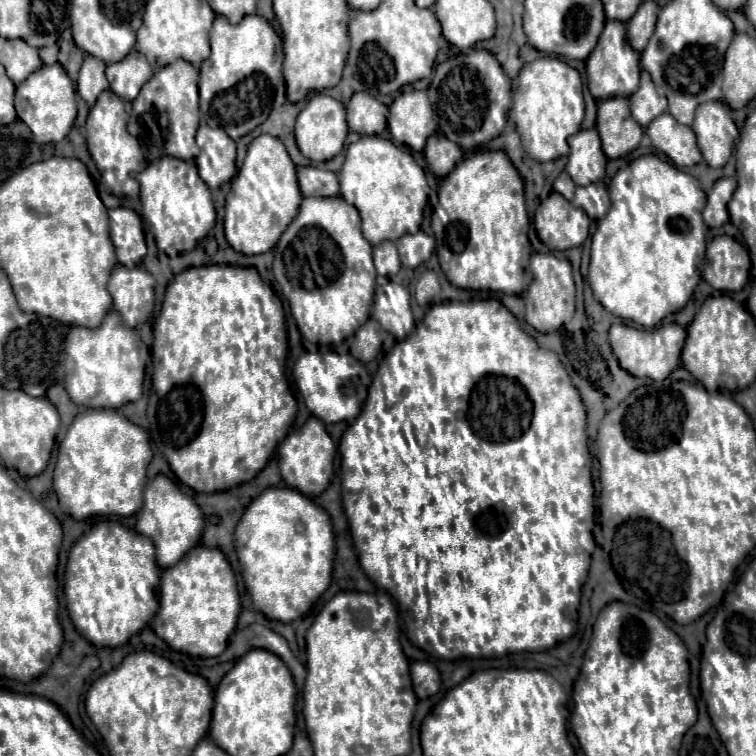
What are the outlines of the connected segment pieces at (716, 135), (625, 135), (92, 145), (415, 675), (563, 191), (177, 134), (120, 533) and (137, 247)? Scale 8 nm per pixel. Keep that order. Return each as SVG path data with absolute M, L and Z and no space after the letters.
M720 101L702 103L696 109L692 129L698 137L698 147L706 163L710 167L724 167L732 155L734 139L738 137L729 106Z
M606 99L598 105L596 129L608 159L618 159L634 151L642 139L642 127L632 119L628 99Z
M102 91L96 105L90 109L88 113L88 121L86 121L86 137L88 137L88 151L98 167L98 171L102 173L104 181L108 183L108 191L118 195L118 197L132 197L136 199L140 193L138 187L138 179L136 175L140 171L144 171L144 167L148 165L144 159L144 153L140 149L140 143L136 141L136 137L132 137L128 133L128 113L124 109L122 99L108 91Z
M414 661L410 665L414 693L418 699L428 699L438 693L440 689L440 673L438 669L428 661Z
M562 171L562 173L558 175L558 179L554 181L554 189L570 201L570 199L574 197L574 189L576 189L576 185L574 185L574 181L570 179L570 175L568 175L566 171Z
M178 59L162 69L158 69L154 73L154 77L142 87L140 95L134 99L132 107L136 113L136 105L140 103L140 107L162 107L164 113L168 115L168 139L164 145L164 153L172 155L176 159L184 159L184 161L192 161L196 155L196 129L200 123L200 109L198 109L198 67L194 67L192 63Z
M100 521L70 549L64 585L68 613L78 633L96 647L118 647L124 645L132 635L140 633L158 609L158 585L160 567L156 565L152 541L116 521Z
M128 207L110 209L110 239L124 267L138 267L146 257L142 219Z

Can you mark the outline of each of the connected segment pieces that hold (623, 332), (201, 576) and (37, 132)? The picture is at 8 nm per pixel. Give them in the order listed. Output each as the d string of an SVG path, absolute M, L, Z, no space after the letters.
M624 323L610 327L610 345L620 361L620 367L634 377L650 377L654 381L664 381L680 365L680 351L684 347L684 339L686 327L680 327L678 323L660 325L652 331L630 327Z
M204 545L194 547L178 565L162 571L160 591L160 609L152 621L156 635L180 653L218 657L226 649L240 613L236 577L224 553Z
M42 65L16 87L16 113L30 127L38 143L62 141L76 119L76 89L62 65Z

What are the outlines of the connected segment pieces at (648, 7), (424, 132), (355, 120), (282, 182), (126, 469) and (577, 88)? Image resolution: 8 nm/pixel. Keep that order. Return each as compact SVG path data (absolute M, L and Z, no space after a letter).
M644 1L636 11L636 15L626 23L628 41L634 47L634 51L640 53L648 45L648 39L652 37L652 31L656 27L658 11L660 7L656 1Z
M406 91L390 105L388 131L396 143L422 151L426 139L436 131L432 105L426 91Z
M354 93L346 103L348 127L360 135L382 135L386 131L388 107L368 93Z
M272 135L256 137L244 159L242 169L232 179L232 189L226 197L224 233L230 247L244 255L270 251L288 223L296 217L302 193L296 181L296 165L288 157L284 143Z
M88 409L74 417L58 447L54 491L60 509L82 521L94 515L134 515L142 507L146 467L152 459L148 433L116 409Z
M542 57L526 63L518 75L510 119L514 121L522 147L530 159L552 161L568 155L568 137L580 131L584 119L580 73L556 57Z

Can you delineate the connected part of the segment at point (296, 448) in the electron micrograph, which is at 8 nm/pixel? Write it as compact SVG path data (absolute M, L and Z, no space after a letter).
M310 417L298 431L288 433L278 447L280 473L286 485L298 489L308 497L318 497L328 487L330 477L334 473L334 453L336 453L336 445L326 433L324 423L320 423L320 419L316 417Z

